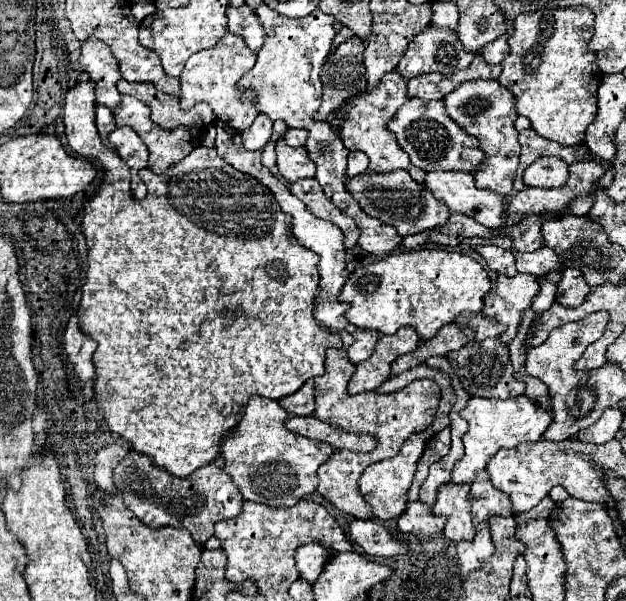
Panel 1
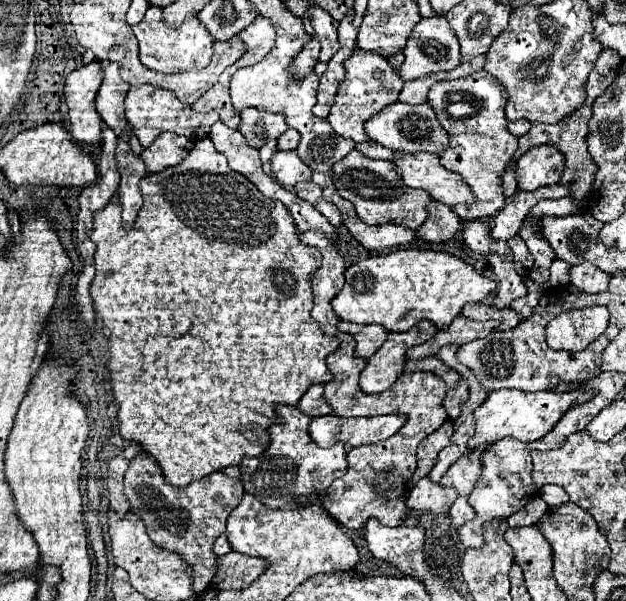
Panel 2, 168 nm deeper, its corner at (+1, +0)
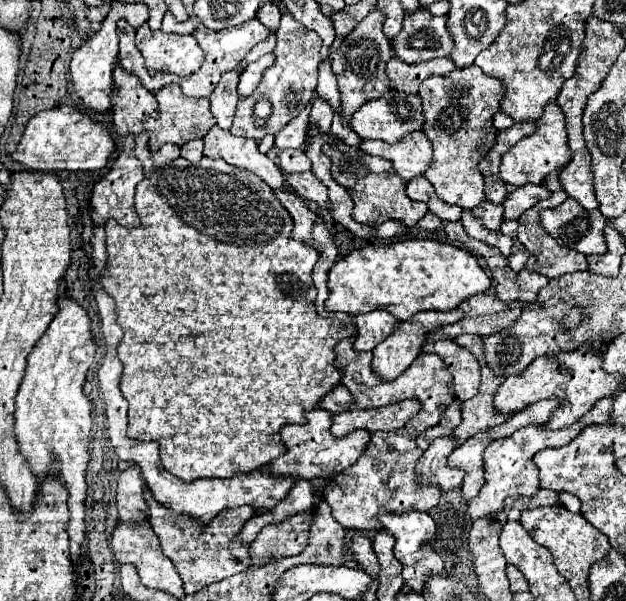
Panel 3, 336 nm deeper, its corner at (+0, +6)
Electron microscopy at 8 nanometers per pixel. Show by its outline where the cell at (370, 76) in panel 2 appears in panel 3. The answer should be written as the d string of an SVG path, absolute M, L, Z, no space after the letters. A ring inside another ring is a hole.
M374 9L368 17L364 17L358 23L358 27L352 33L346 35L344 45L338 49L338 53L332 59L332 71L338 79L338 89L342 95L340 115L348 127L350 127L350 119L352 119L354 111L358 111L358 107L362 107L362 103L368 103L368 101L378 99L384 93L392 91L390 79L384 69L386 61L392 55L392 47L382 33L382 21L384 21L384 15L378 9Z

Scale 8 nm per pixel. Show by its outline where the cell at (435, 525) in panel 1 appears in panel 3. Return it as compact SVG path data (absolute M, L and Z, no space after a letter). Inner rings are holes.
M454 437L434 439L416 465L420 485L434 485L440 491L452 491L462 485L464 471L448 467L446 459L454 449Z

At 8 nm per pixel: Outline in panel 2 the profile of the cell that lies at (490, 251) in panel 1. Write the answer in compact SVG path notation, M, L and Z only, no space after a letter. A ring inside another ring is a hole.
M481 219L463 223L463 239L465 239L465 243L469 245L469 249L475 251L475 253L483 253L483 255L499 253L499 255L503 255L503 257L511 255L511 249L509 249L509 245L507 245L507 241L493 239L493 237L489 235L489 223L485 223L485 221L481 221Z

